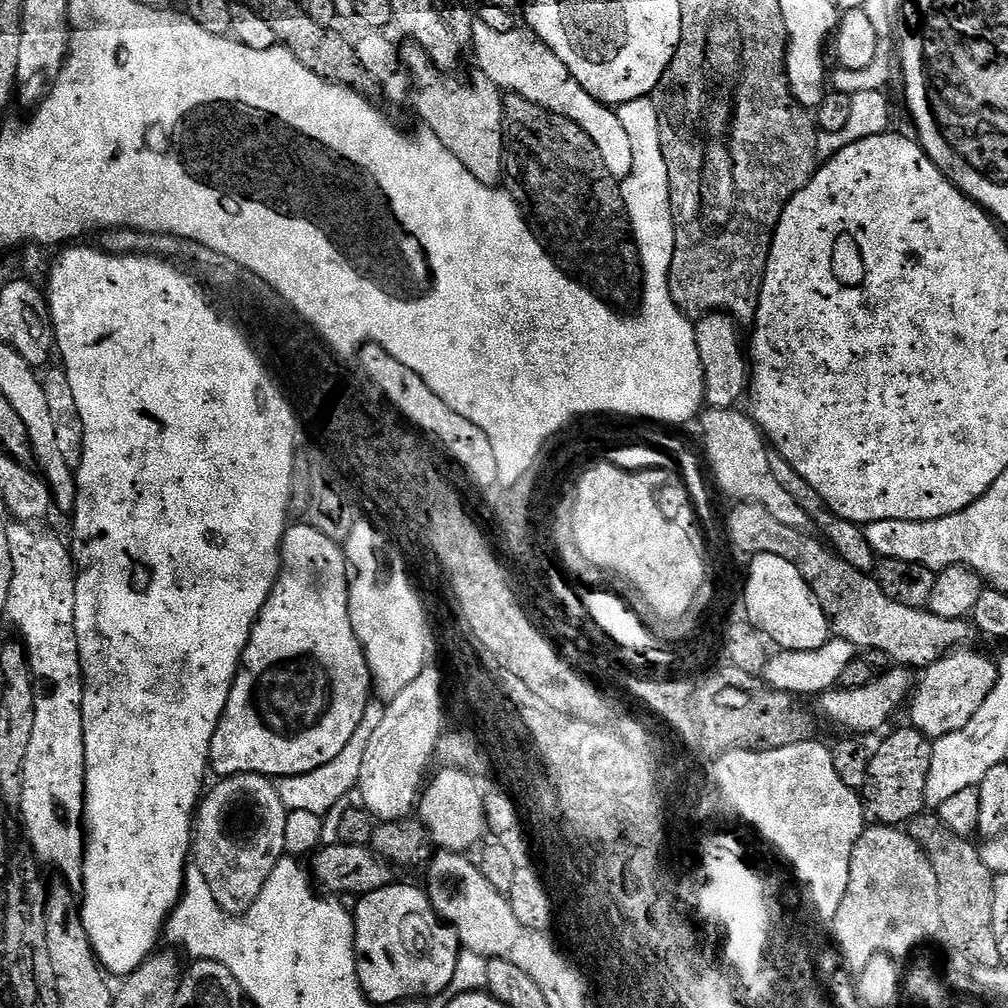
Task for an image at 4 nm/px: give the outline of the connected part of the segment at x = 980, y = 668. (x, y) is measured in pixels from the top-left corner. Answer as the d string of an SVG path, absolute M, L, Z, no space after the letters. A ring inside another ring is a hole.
M953 650L923 669L921 676L924 677L921 680L919 677L918 687L911 697L911 727L917 728L933 742L940 736L954 734L954 730L962 730L962 726L974 718L978 706L986 702L986 696L996 685L997 661L980 652L964 651L968 650Z

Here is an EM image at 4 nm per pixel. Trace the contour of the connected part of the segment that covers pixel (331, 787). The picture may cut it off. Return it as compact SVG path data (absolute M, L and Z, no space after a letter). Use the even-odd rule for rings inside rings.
M369 702L366 706L366 714L354 730L354 738L346 742L346 750L334 758L334 762L326 762L326 766L318 766L318 770L307 772L301 776L282 776L275 781L278 798L288 807L289 812L294 810L310 810L310 814L318 814L323 817L331 808L337 807L343 796L348 796L357 791L360 775L362 774L362 758L366 754L366 746L370 743L370 737L384 717L385 705L380 702Z

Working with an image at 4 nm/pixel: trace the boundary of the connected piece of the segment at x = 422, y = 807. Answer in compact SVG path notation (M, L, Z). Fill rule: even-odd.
M447 766L439 770L441 772L428 785L425 783L419 793L418 819L430 834L432 843L437 849L446 852L471 853L471 848L476 843L479 845L485 839L484 834L486 835L485 793L480 792L479 786L476 785L477 777L473 773Z

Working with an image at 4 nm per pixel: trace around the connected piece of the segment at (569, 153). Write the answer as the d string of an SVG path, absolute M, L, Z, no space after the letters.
M505 95L503 179L507 191L511 192L524 213L528 227L567 275L593 292L603 294L612 306L624 306L620 304L628 304L641 295L640 247L636 245L620 184L617 177L606 170L606 162L602 162L602 154L598 154L598 146L594 146L590 134L586 134L582 126L570 122L565 116L547 112L526 98Z

